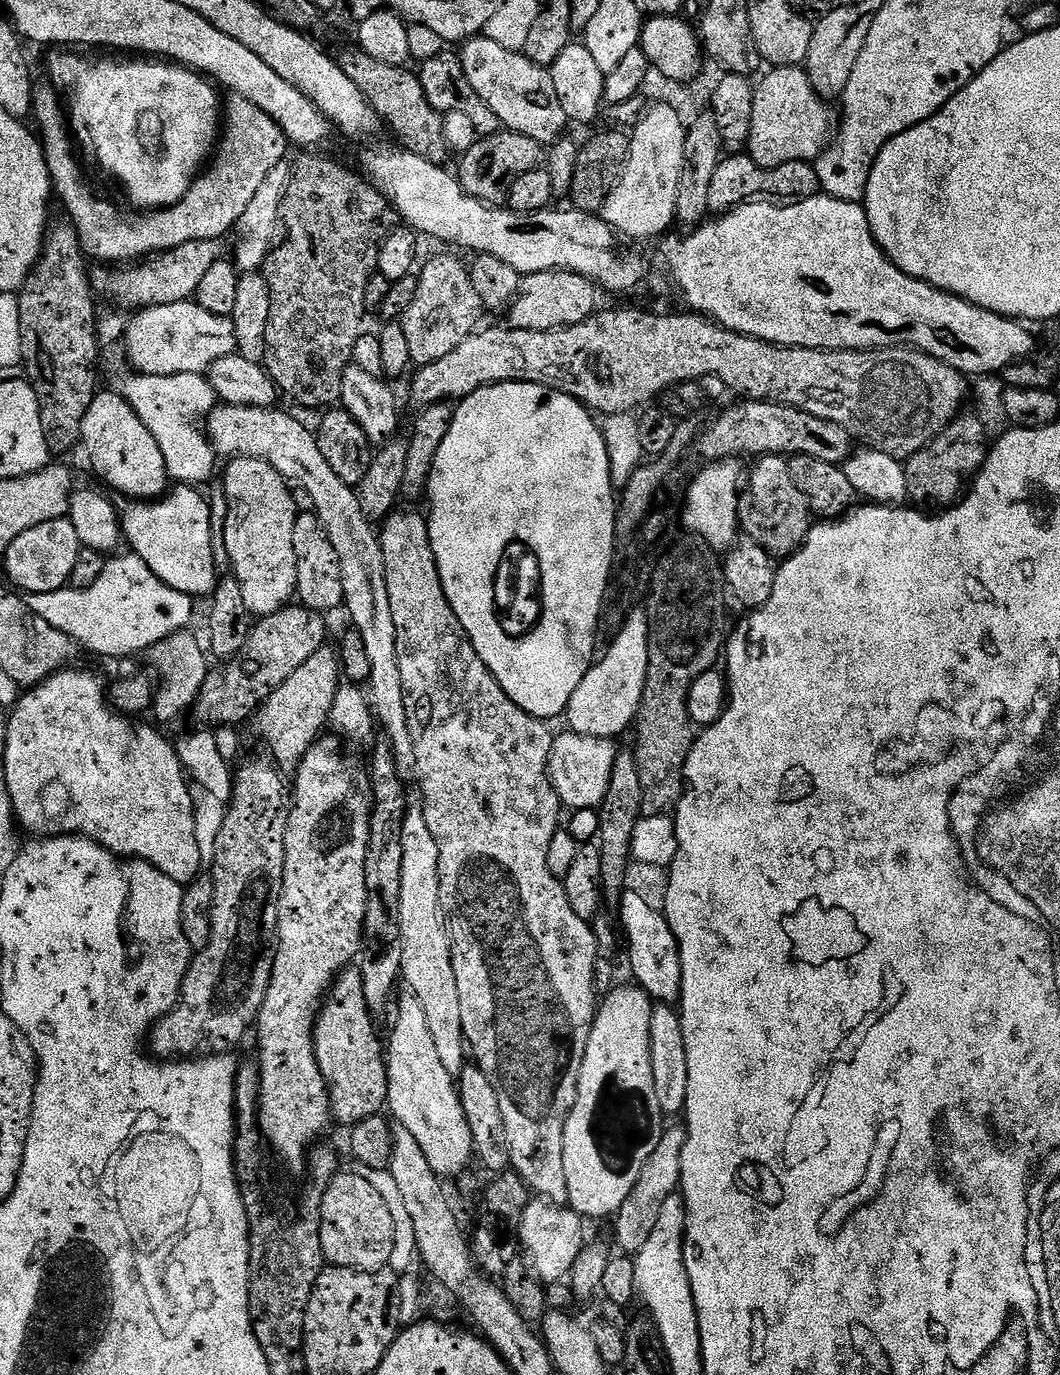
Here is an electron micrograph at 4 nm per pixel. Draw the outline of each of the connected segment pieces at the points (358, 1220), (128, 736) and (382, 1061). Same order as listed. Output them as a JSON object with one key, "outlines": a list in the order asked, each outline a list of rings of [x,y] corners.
{"outlines":[[[[341,1170],[326,1186],[320,1203],[320,1237],[323,1256],[331,1267],[358,1269],[362,1272],[381,1271],[387,1267],[390,1254],[394,1251],[394,1218],[390,1218],[390,1209],[382,1194],[378,1194],[378,1190],[374,1190],[366,1178],[358,1178],[354,1170]]],[[[75,668],[63,672],[53,672],[47,680],[29,688],[19,697],[16,709],[8,712],[8,729],[6,730],[6,746],[2,749],[2,767],[6,772],[6,790],[10,794],[12,803],[12,815],[19,827],[24,828],[36,838],[47,838],[50,836],[85,836],[86,839],[101,844],[107,852],[113,852],[121,858],[134,860],[145,860],[150,866],[162,870],[166,878],[174,878],[182,886],[187,886],[201,875],[202,861],[198,850],[198,838],[196,837],[196,823],[194,822],[194,792],[190,787],[189,777],[185,773],[183,765],[180,764],[173,741],[167,740],[159,727],[151,728],[148,724],[136,724],[135,719],[129,718],[116,711],[108,702],[105,681],[100,681],[92,672],[82,672]]],[[[349,966],[336,977],[330,995],[325,999],[316,1018],[316,1029],[312,1032],[312,1045],[318,1070],[322,1070],[322,1078],[328,1083],[328,1097],[332,1103],[332,1119],[338,1125],[361,1124],[366,1118],[381,1115],[388,1103],[388,1065],[386,1048],[376,1037],[374,1014],[368,1009],[366,994],[362,991],[362,974],[359,967]]]]}

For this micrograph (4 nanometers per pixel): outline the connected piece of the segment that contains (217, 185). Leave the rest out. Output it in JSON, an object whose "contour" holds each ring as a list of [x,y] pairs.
{"contour":[[[45,86],[33,91],[32,116],[44,146],[48,177],[52,180],[55,195],[58,198],[60,195],[68,211],[67,219],[76,229],[85,257],[105,260],[108,266],[120,266],[123,260],[136,262],[141,258],[152,258],[186,242],[227,237],[227,232],[239,225],[250,202],[254,202],[254,194],[258,194],[258,186],[266,182],[270,170],[285,163],[284,155],[290,151],[290,145],[283,130],[268,114],[258,110],[254,102],[234,95],[227,99],[222,108],[222,131],[206,171],[196,177],[188,193],[172,207],[148,210],[143,213],[144,218],[128,220],[124,212],[110,213],[108,207],[99,206],[99,198],[92,197],[87,186],[80,181],[80,168],[68,145],[70,128],[66,123],[66,112],[56,89]]]}

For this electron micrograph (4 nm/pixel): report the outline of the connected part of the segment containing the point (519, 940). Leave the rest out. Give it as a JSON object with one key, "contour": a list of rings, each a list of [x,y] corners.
{"contour":[[[396,510],[391,513],[383,521],[382,527],[379,529],[380,545],[382,546],[382,554],[384,555],[384,577],[386,578],[386,594],[390,598],[390,614],[394,614],[394,634],[398,642],[398,670],[402,670],[402,690],[404,691],[404,701],[406,702],[406,718],[410,726],[410,738],[414,746],[414,769],[420,775],[420,796],[422,807],[424,809],[424,817],[426,818],[426,826],[430,826],[430,834],[434,834],[434,842],[438,842],[438,878],[440,879],[440,904],[444,907],[444,914],[448,930],[452,938],[452,965],[454,966],[454,978],[458,982],[458,1003],[462,1010],[462,1030],[467,1047],[476,1055],[474,1060],[475,1067],[482,1070],[482,1074],[486,1074],[486,1078],[490,1078],[490,1086],[494,1086],[494,1090],[498,1090],[498,1106],[502,1106],[502,1118],[506,1122],[506,1142],[508,1143],[508,1159],[510,1161],[511,1171],[524,1179],[524,1184],[529,1190],[529,1193],[535,1194],[537,1197],[543,1198],[549,1202],[564,1202],[568,1198],[568,1187],[566,1186],[566,1166],[564,1165],[564,1131],[566,1130],[566,1122],[570,1110],[576,1101],[578,1094],[578,1078],[582,1070],[582,1058],[586,1054],[586,1042],[590,1038],[590,1030],[592,1022],[596,1019],[596,1010],[598,1007],[598,989],[596,986],[596,936],[592,933],[592,924],[587,920],[578,918],[578,914],[574,914],[574,910],[570,906],[570,902],[566,898],[566,890],[563,883],[554,875],[550,874],[550,870],[546,866],[546,850],[550,850],[550,838],[554,838],[554,834],[561,827],[562,816],[560,820],[560,812],[562,813],[562,805],[556,792],[552,788],[552,782],[548,779],[548,756],[552,752],[553,733],[548,733],[549,725],[542,720],[535,720],[530,714],[526,714],[526,710],[522,710],[514,701],[509,698],[502,690],[502,686],[494,678],[492,671],[487,668],[482,662],[482,658],[478,658],[478,654],[474,650],[474,646],[468,640],[468,635],[462,630],[462,626],[458,622],[458,618],[454,614],[454,610],[450,606],[450,602],[446,598],[446,594],[442,590],[442,582],[438,574],[438,566],[434,558],[434,550],[430,546],[430,538],[428,537],[428,521],[425,513],[421,512],[400,512]]]}

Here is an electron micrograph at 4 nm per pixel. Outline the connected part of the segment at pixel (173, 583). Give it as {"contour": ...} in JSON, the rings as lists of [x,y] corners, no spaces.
{"contour":[[[176,486],[171,492],[155,500],[117,499],[114,505],[123,539],[166,586],[193,598],[211,597],[218,583],[218,558],[211,546],[211,506],[205,493],[195,487]]]}

